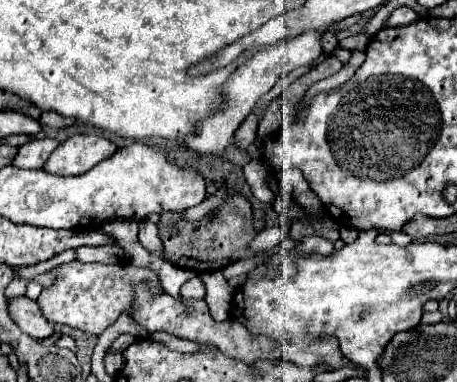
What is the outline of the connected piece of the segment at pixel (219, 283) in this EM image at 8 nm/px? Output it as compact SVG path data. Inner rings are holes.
M220 270L204 272L202 278L206 282L206 304L210 308L210 314L220 316L220 320L228 320L234 288L224 280Z

